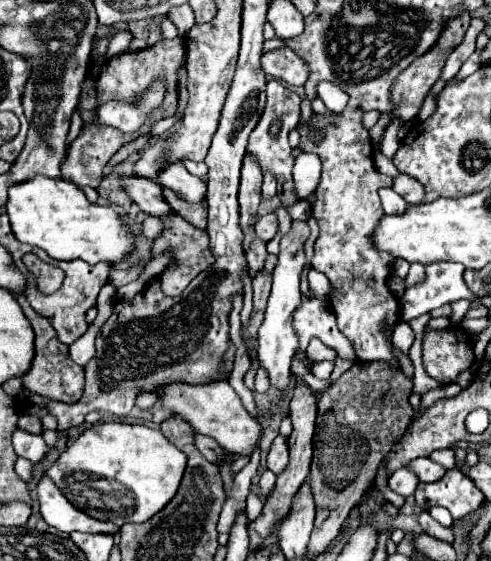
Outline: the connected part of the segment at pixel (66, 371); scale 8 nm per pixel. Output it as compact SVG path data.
M17 297L25 317L29 319L33 331L35 331L35 359L33 359L33 365L29 369L29 373L23 377L23 387L31 389L31 393L39 393L47 399L53 399L53 401L63 401L63 403L77 403L83 395L83 367L79 367L77 363L71 361L69 357L69 347L63 345L59 339L57 339L57 333L55 329L51 327L51 323L45 319L45 317L39 317L39 313L35 313L27 301L27 297Z

